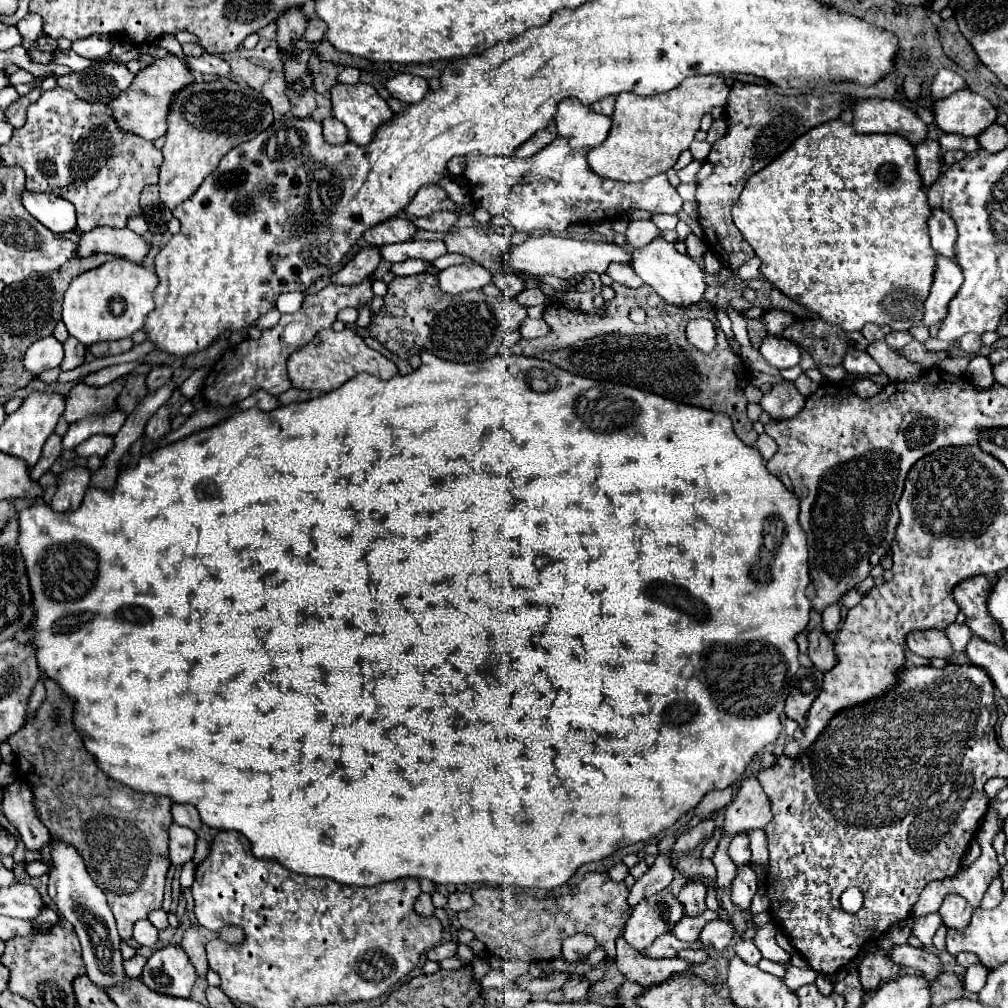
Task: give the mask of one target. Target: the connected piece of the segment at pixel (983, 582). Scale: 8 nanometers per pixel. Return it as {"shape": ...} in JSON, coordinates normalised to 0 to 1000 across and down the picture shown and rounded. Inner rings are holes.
{"shape":[[[972,570],[950,578],[944,590],[952,600],[952,606],[958,610],[958,620],[964,624],[968,632],[980,634],[984,638],[996,638],[992,634],[992,622],[988,622],[988,616],[984,614],[984,610],[980,610],[978,596],[982,586],[982,576]]]}

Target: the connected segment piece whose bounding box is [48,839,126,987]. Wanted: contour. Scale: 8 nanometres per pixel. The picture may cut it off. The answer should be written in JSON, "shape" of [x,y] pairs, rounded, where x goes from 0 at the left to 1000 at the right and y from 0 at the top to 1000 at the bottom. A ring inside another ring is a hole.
{"shape":[[[54,832],[50,834],[50,838],[52,838],[52,864],[50,864],[48,888],[60,902],[60,908],[73,918],[73,924],[81,939],[81,953],[87,961],[89,973],[97,979],[121,979],[125,967],[119,947],[119,928],[115,924],[115,914],[103,892],[103,886],[95,880],[95,876],[91,876],[83,860],[83,854],[79,852],[73,840],[60,834],[56,836]]]}

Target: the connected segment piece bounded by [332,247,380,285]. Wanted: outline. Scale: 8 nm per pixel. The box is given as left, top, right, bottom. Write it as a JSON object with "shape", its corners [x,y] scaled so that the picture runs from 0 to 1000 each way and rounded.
{"shape":[[[363,245],[349,259],[345,259],[335,271],[329,273],[329,281],[333,281],[333,283],[355,283],[373,269],[375,261],[377,261],[375,245]]]}

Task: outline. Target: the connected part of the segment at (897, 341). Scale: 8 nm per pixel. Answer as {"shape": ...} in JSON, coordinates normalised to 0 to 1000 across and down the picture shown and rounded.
{"shape":[[[885,328],[879,332],[879,340],[885,346],[895,346],[899,340],[903,340],[907,334],[903,332],[903,328]]]}

